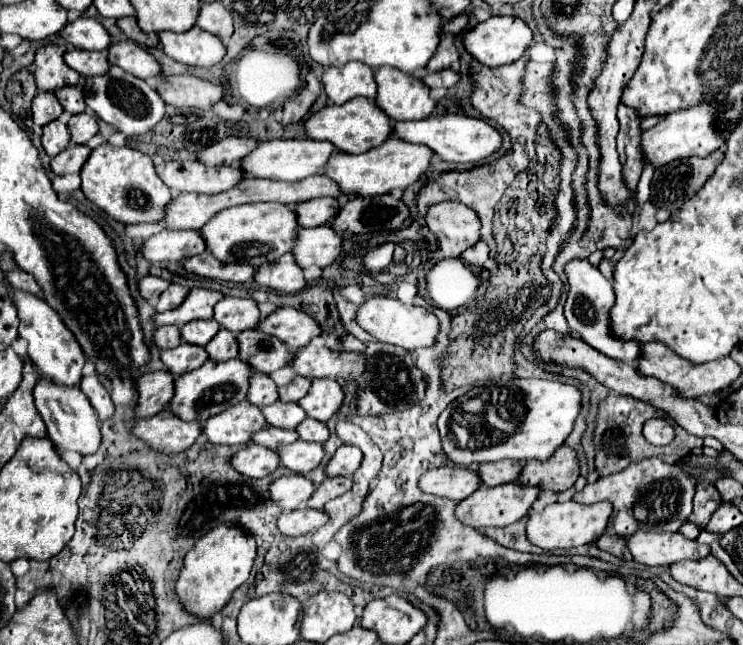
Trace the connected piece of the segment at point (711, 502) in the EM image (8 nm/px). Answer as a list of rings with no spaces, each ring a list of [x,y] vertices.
[[[698,484],[696,486],[696,496],[694,496],[694,510],[692,516],[688,516],[688,522],[696,524],[700,530],[706,528],[712,512],[722,504],[722,498],[716,490],[716,486],[712,484]]]

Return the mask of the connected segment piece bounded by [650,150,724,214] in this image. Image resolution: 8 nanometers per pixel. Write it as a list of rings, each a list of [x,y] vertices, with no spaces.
[[[716,150],[706,158],[684,158],[658,168],[650,186],[650,202],[656,208],[666,208],[676,214],[686,200],[698,194],[722,160],[724,152]]]

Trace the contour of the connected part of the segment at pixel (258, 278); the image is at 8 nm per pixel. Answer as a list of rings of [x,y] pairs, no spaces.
[[[292,254],[280,256],[280,260],[276,260],[272,264],[262,264],[256,270],[254,282],[258,286],[264,286],[268,290],[276,290],[282,294],[296,294],[296,292],[304,290],[304,286],[306,286],[302,270],[294,262]]]

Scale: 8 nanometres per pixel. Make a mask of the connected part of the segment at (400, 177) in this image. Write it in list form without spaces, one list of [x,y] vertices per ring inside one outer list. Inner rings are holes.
[[[388,138],[384,144],[362,154],[334,152],[328,160],[328,166],[324,166],[324,176],[336,182],[340,192],[344,192],[344,196],[348,198],[382,196],[392,192],[394,188],[408,188],[410,184],[414,184],[428,170],[430,160],[432,160],[432,150],[428,150],[428,146],[408,144],[398,138]]]

